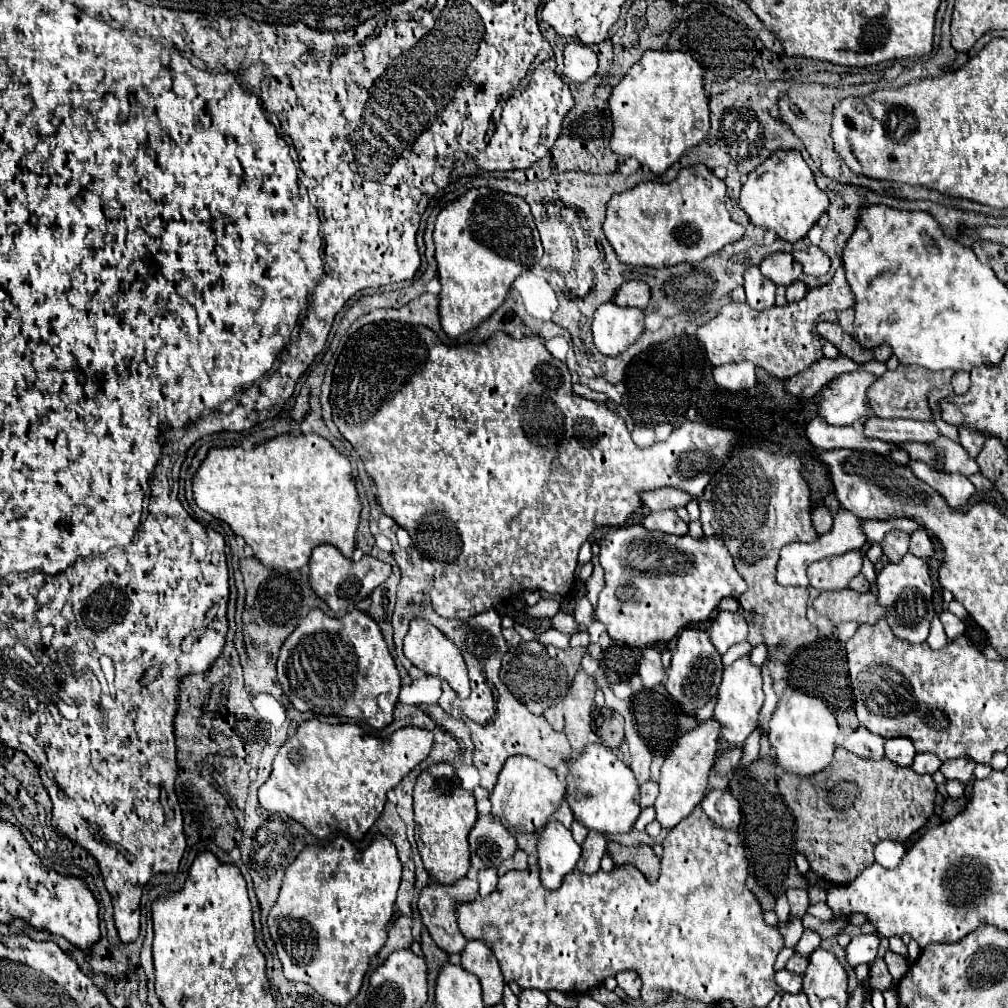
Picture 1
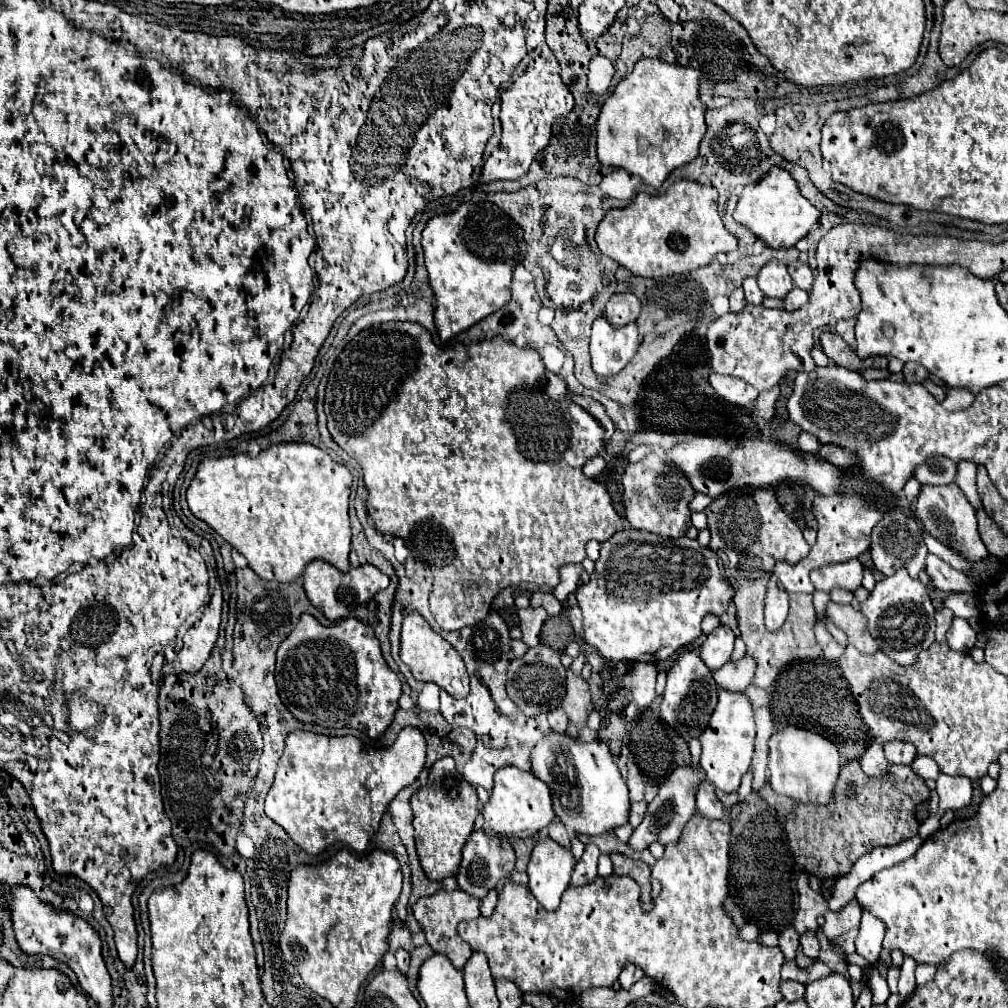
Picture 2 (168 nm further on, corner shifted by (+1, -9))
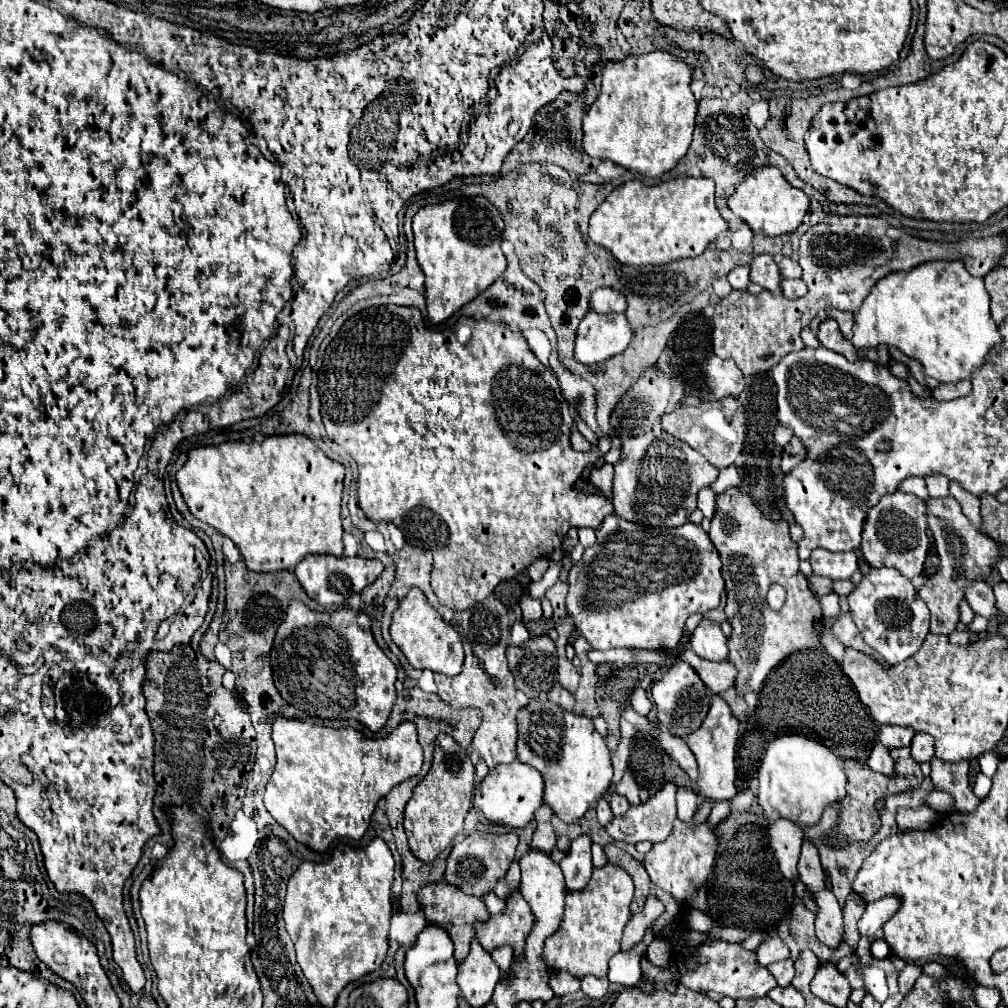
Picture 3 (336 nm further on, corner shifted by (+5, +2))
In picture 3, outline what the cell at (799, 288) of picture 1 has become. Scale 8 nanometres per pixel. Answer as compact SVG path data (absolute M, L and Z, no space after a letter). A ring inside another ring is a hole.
M782 280L780 288L782 288L782 294L786 298L800 298L808 290L806 284L804 284L804 280Z

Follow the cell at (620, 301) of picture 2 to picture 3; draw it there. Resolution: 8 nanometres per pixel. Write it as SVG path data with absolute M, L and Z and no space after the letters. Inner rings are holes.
M598 288L594 294L592 294L592 300L590 300L590 308L596 310L598 314L610 314L610 312L626 312L626 296L614 288Z

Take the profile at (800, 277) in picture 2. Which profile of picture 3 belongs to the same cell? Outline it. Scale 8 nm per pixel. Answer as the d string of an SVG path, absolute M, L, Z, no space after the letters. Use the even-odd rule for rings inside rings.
M784 256L780 262L780 274L782 278L802 278L802 268L800 264L796 262L796 258L790 258L790 256Z

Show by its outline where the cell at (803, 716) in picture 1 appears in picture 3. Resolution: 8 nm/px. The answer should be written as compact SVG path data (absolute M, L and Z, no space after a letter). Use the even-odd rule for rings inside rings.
M788 734L772 740L764 752L758 768L758 800L768 816L770 810L778 810L782 818L792 820L798 826L810 826L820 820L822 808L838 802L846 794L846 774L840 768L838 756L820 742L814 742L800 734Z

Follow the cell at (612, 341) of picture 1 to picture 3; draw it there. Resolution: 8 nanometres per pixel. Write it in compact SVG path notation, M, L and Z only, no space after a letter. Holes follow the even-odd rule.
M590 310L578 326L574 356L590 366L604 362L628 348L632 328L624 314L598 314Z

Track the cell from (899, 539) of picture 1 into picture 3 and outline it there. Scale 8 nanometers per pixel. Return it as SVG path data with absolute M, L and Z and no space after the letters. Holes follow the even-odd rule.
M906 492L886 494L872 510L868 510L864 532L862 532L862 554L870 566L894 566L906 578L922 574L926 552L928 552L928 534L926 534L926 506L920 498Z

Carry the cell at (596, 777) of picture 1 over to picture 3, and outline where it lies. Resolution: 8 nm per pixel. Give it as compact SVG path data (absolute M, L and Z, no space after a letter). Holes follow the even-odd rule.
M532 700L518 714L518 726L518 760L544 776L544 802L560 820L578 822L592 804L608 796L614 776L610 750L588 716L560 710L548 700Z

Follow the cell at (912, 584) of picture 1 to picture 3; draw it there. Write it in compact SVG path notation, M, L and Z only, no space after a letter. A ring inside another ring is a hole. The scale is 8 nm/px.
M872 568L862 582L848 594L850 614L864 636L864 642L872 646L886 662L900 664L912 654L916 654L930 630L928 608L922 598L918 598L916 588L908 578L904 578L896 568Z

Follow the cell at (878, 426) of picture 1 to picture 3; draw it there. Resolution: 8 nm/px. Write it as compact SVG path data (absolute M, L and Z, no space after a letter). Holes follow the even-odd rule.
M792 438L790 444L784 448L784 458L782 458L782 470L790 472L792 468L796 468L798 464L802 464L806 458L806 450L804 444L798 438Z

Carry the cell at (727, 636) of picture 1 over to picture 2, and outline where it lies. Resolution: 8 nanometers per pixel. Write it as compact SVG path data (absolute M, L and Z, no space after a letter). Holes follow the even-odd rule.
M720 625L710 635L706 635L706 641L700 647L700 659L714 671L730 661L732 649L734 649L734 633L730 627Z

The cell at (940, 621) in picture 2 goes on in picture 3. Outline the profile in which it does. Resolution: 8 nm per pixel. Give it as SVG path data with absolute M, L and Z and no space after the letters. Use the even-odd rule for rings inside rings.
M954 496L928 498L924 504L926 504L926 516L928 516L928 530L932 532L940 554L940 568L938 568L938 574L928 578L924 586L918 588L918 594L930 608L930 616L932 616L930 632L950 634L954 632L960 618L958 604L964 598L962 588L972 578L988 578L992 572L992 562L1000 554L994 540L970 524L970 520L964 516L962 506Z

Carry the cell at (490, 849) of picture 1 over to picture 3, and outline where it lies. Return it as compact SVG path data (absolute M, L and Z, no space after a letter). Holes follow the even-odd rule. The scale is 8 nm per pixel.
M474 832L454 844L454 848L446 860L446 880L450 884L462 888L466 894L484 896L486 892L490 892L494 888L496 880L506 874L508 866L514 860L516 846L518 846L518 836L514 832L510 832L510 834Z

